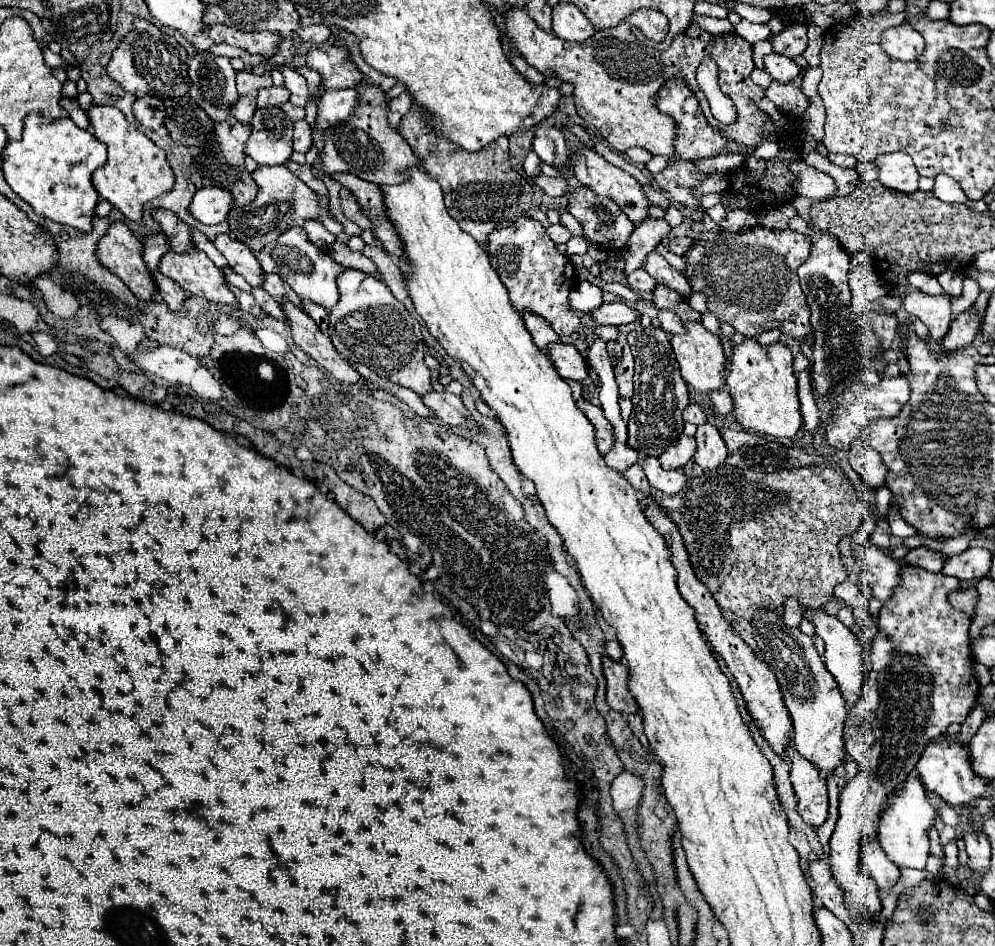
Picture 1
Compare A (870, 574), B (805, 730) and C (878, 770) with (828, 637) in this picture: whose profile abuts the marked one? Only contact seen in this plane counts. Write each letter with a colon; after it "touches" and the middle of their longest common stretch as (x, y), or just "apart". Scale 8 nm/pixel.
A: apart
B: touches (836, 683)
C: touches (864, 681)

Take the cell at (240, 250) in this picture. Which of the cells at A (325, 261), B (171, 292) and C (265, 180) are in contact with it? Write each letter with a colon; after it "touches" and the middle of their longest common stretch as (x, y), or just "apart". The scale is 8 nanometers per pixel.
A: touches (260, 264)
B: apart
C: touches (243, 243)

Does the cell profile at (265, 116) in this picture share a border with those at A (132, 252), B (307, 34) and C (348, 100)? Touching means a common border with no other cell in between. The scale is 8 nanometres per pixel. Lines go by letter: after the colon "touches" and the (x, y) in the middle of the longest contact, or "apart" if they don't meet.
A: apart
B: apart
C: apart

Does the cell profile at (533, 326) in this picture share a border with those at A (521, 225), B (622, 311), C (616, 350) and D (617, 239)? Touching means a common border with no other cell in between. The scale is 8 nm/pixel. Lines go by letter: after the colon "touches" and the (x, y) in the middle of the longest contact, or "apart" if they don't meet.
A: touches (545, 320)
B: apart
C: apart
D: apart

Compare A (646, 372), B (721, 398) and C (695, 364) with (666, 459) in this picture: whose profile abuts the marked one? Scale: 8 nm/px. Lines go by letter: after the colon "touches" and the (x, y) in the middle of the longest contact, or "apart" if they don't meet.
A: touches (670, 445)
B: apart
C: apart

